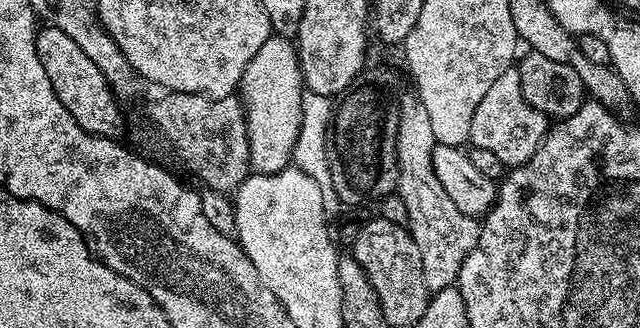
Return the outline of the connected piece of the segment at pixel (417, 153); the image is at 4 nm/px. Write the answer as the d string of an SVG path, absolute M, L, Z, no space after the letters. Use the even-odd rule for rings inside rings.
M416 94L409 96L401 103L401 119L397 125L397 169L395 178L397 191L403 205L407 205L409 218L409 236L419 245L419 257L423 257L423 281L429 292L434 293L456 284L459 269L475 241L479 241L481 223L467 213L459 213L455 201L447 197L443 185L433 172L433 148L437 146L435 133L431 133L431 121L427 121L427 109L423 109L421 100Z

